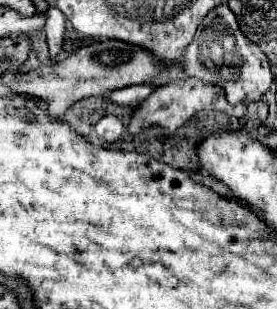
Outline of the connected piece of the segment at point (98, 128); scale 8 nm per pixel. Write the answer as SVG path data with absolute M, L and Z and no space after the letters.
M106 115L106 117L102 117L102 119L94 125L94 131L96 131L96 135L98 135L104 143L112 145L112 143L116 143L116 141L122 137L124 125L122 125L122 121L120 121L118 117Z

